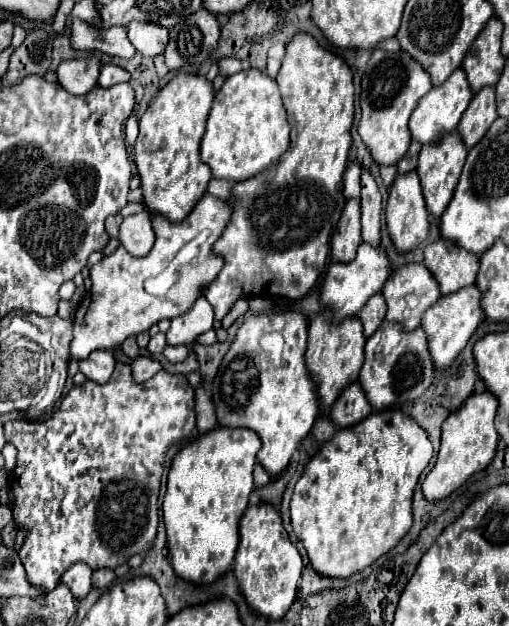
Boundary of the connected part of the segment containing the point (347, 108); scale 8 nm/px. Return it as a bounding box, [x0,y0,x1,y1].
[203,32,353,320]

